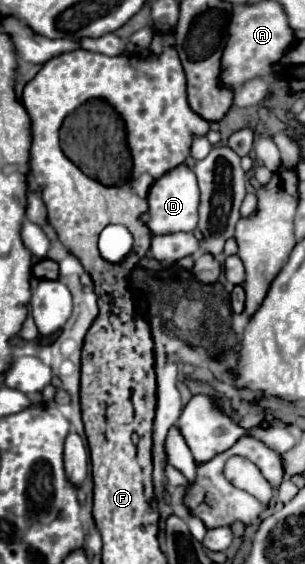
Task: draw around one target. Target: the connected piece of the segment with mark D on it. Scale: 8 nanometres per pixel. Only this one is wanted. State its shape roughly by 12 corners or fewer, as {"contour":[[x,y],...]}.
{"contour":[[186,163],[148,191],[152,235],[198,227],[198,181]]}

